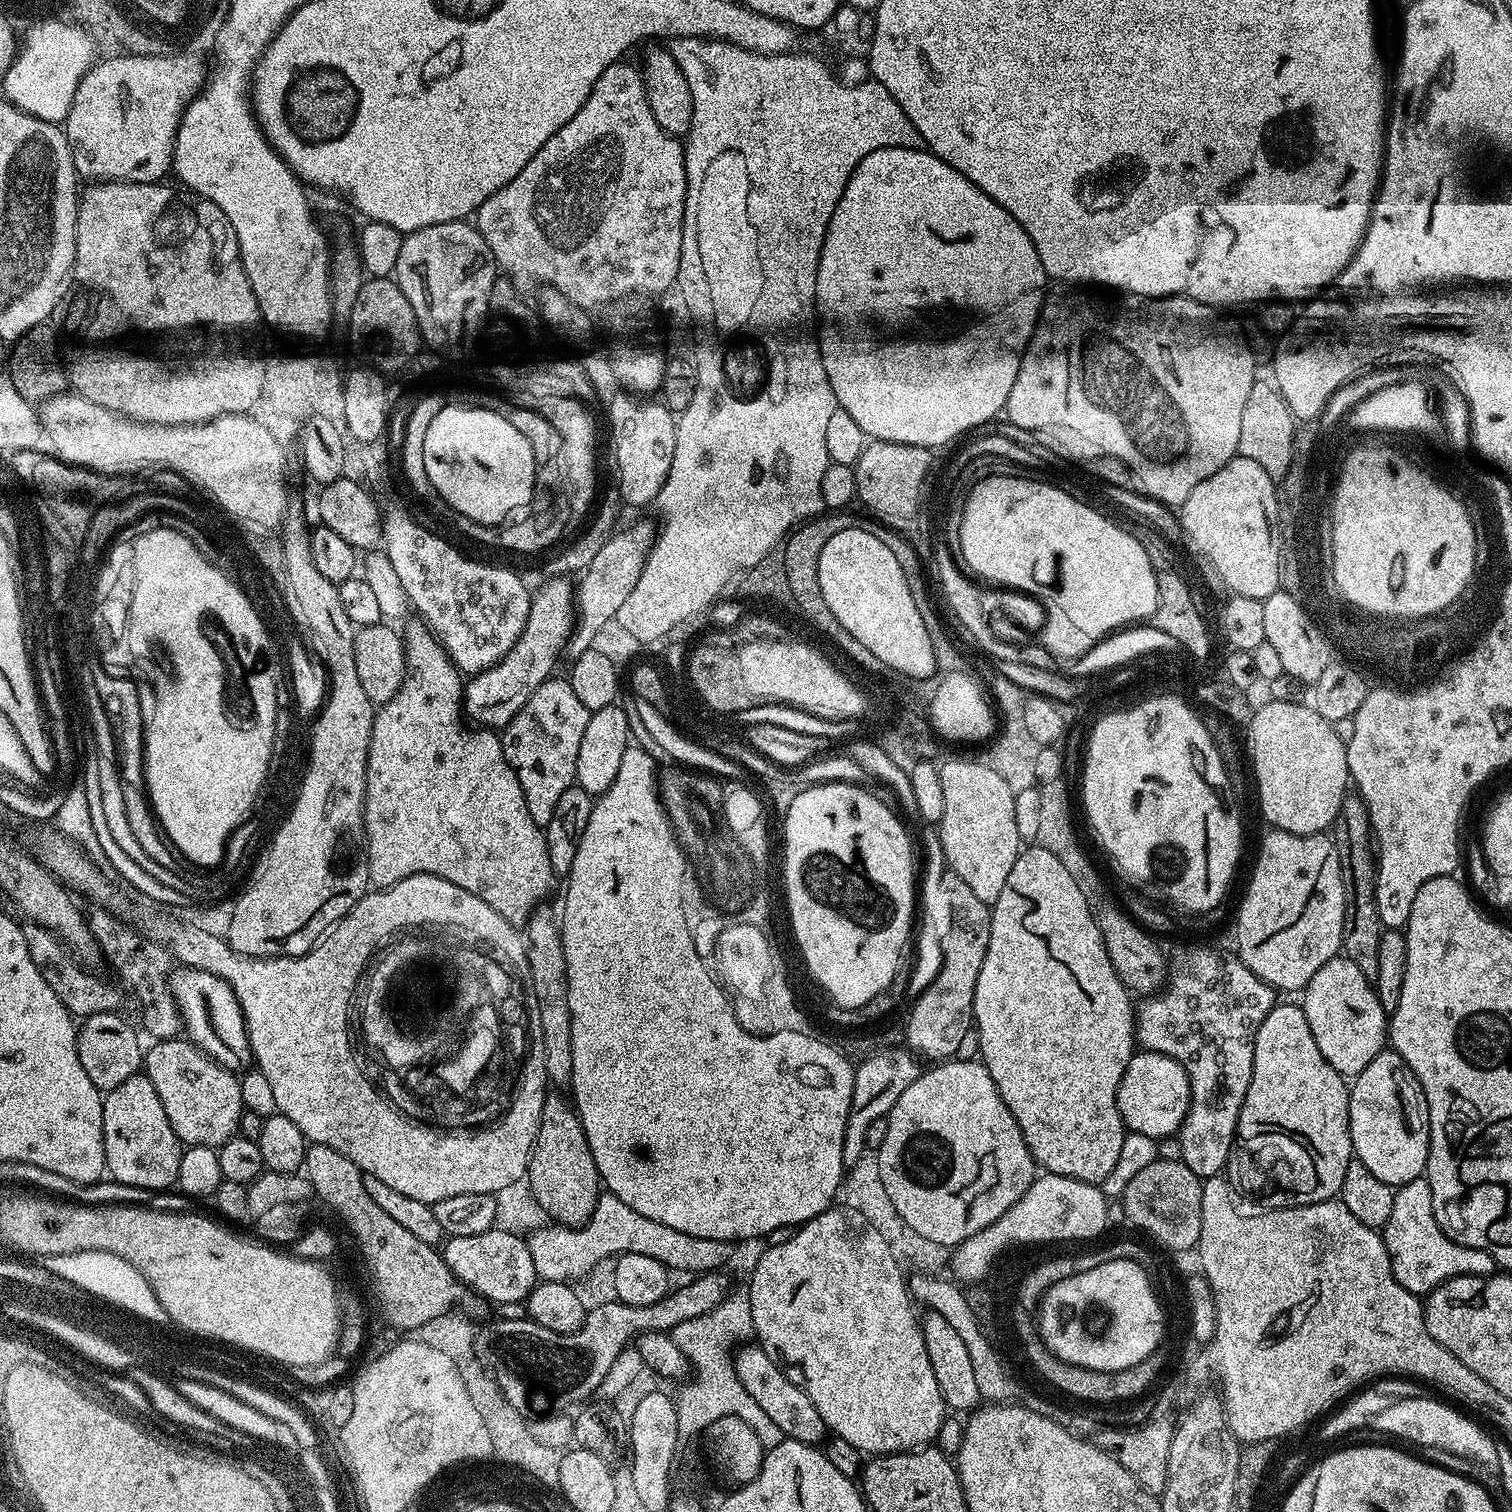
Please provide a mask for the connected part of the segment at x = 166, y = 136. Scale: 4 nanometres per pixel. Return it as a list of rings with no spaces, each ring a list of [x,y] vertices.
[[[181,50],[174,51],[171,55],[166,56],[140,56],[140,55],[131,55],[131,54],[121,54],[122,56],[112,56],[109,60],[103,60],[103,58],[97,59],[95,63],[93,63],[92,67],[88,69],[86,75],[80,79],[78,82],[78,86],[74,90],[74,98],[70,102],[70,110],[68,111],[68,119],[63,121],[62,127],[68,138],[68,145],[72,148],[72,161],[74,162],[74,166],[76,167],[76,175],[77,177],[83,178],[84,176],[88,179],[88,182],[107,182],[110,180],[125,180],[128,184],[154,184],[165,179],[164,175],[169,175],[171,166],[172,166],[172,151],[174,150],[174,146],[176,145],[176,135],[178,134],[178,130],[180,129],[180,123],[182,122],[182,118],[184,117],[184,111],[192,105],[192,99],[195,96],[198,96],[202,89],[204,89],[205,83],[210,75],[210,64],[209,61],[204,61],[202,57],[199,56],[196,52],[181,52]]]

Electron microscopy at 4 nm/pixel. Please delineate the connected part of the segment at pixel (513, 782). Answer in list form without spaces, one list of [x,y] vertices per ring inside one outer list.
[[[423,622],[410,625],[408,633],[405,631],[402,637],[407,660],[407,676],[394,696],[385,704],[379,705],[378,711],[372,718],[372,737],[368,747],[366,790],[364,791],[364,834],[368,858],[368,879],[377,889],[382,889],[389,888],[394,882],[407,876],[434,874],[438,878],[446,878],[446,882],[454,882],[454,886],[462,886],[462,890],[470,890],[470,894],[478,894],[482,902],[487,902],[495,912],[502,914],[502,918],[506,918],[506,922],[510,925],[527,925],[528,917],[548,900],[547,896],[551,894],[552,887],[558,883],[556,871],[550,866],[550,854],[546,850],[544,830],[536,825],[534,818],[530,818],[530,810],[526,806],[522,786],[510,762],[506,762],[500,736],[495,731],[486,728],[469,726],[462,719],[465,681],[462,679],[461,671],[449,658],[446,649],[436,639],[428,625]]]

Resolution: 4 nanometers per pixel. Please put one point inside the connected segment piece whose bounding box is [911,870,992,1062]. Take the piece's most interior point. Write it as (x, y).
(941, 1020)

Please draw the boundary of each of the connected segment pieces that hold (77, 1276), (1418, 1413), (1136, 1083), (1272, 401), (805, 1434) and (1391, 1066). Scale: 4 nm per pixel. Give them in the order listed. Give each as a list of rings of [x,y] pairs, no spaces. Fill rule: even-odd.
[[[78,1251],[70,1255],[49,1256],[45,1259],[44,1267],[69,1282],[75,1289],[88,1296],[92,1295],[93,1299],[105,1298],[124,1304],[130,1310],[138,1311],[138,1314],[150,1320],[158,1320],[160,1328],[167,1327],[171,1323],[166,1308],[158,1301],[157,1295],[146,1282],[146,1278],[134,1269],[134,1266],[125,1259],[118,1258],[117,1255],[108,1254],[105,1251]]]
[[[1428,1396],[1395,1399],[1392,1407],[1382,1414],[1377,1431],[1406,1438],[1415,1447],[1434,1448],[1454,1456],[1473,1458],[1479,1467],[1495,1471],[1497,1441],[1478,1424],[1460,1411]]]
[[[1147,1050],[1133,1051],[1130,1062],[1126,1066],[1126,1074],[1122,1074],[1122,1082],[1118,1082],[1118,1110],[1128,1132],[1148,1135],[1157,1142],[1177,1135],[1190,1106],[1190,1078],[1178,1061],[1166,1054],[1158,1054]]]
[[[1264,378],[1257,379],[1254,386],[1250,386],[1250,394],[1246,397],[1246,407],[1242,409],[1242,426],[1238,429],[1238,453],[1241,456],[1250,458],[1250,462],[1258,462],[1266,474],[1270,474],[1272,481],[1282,478],[1288,466],[1288,449],[1290,442],[1298,436],[1298,421],[1293,416],[1290,406],[1282,398],[1280,389],[1275,383],[1264,381]]]
[[[752,1342],[745,1343],[735,1351],[733,1360],[742,1386],[754,1398],[754,1402],[762,1406],[762,1411],[774,1421],[778,1430],[782,1430],[785,1438],[817,1446],[825,1443],[829,1430],[822,1414],[818,1414],[818,1406],[810,1402],[810,1394],[806,1394],[806,1390],[786,1378],[784,1371],[766,1354],[764,1348]]]
[[[1396,1051],[1380,1052],[1350,1084],[1348,1093],[1348,1125],[1352,1150],[1382,1182],[1399,1186],[1425,1175],[1430,1146],[1430,1118],[1426,1094],[1410,1066]]]

